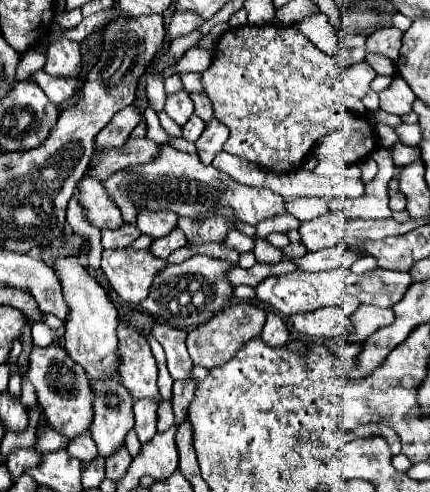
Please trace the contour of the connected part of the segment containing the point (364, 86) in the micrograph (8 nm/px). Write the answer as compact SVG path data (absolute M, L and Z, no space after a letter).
M356 63L348 69L344 69L340 75L344 91L350 95L356 95L360 99L370 91L370 81L374 77L376 77L376 73L368 63Z

